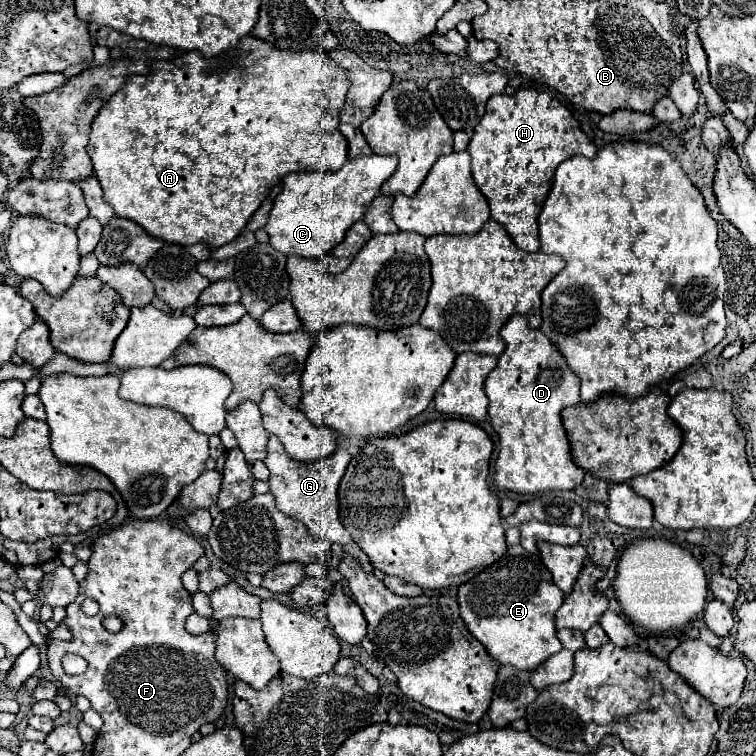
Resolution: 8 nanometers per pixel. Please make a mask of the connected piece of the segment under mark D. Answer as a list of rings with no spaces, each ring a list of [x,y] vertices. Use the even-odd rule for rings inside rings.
[[[513,315],[501,327],[501,337],[507,347],[499,355],[497,367],[485,379],[489,421],[499,435],[495,485],[501,491],[519,495],[571,491],[583,483],[585,471],[571,461],[561,411],[579,403],[579,379],[555,345],[539,329],[531,329],[525,317]]]

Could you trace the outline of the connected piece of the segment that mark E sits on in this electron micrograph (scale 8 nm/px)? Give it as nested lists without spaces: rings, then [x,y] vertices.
[[[521,545],[507,547],[507,553],[499,561],[483,569],[471,581],[463,583],[459,587],[457,599],[467,629],[477,641],[485,645],[485,649],[497,663],[513,665],[523,671],[533,671],[535,667],[539,667],[539,663],[561,651],[561,643],[557,639],[557,629],[555,629],[555,613],[563,605],[565,593],[553,583],[553,577],[549,569],[543,565],[541,557],[527,553]]]

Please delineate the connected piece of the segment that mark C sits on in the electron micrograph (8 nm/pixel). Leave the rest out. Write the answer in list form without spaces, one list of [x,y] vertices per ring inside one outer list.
[[[365,155],[347,161],[335,173],[289,173],[283,179],[283,189],[273,201],[265,231],[269,245],[283,255],[297,255],[303,259],[325,257],[337,247],[347,229],[359,221],[371,201],[379,195],[381,185],[395,173],[397,161],[393,157]]]

